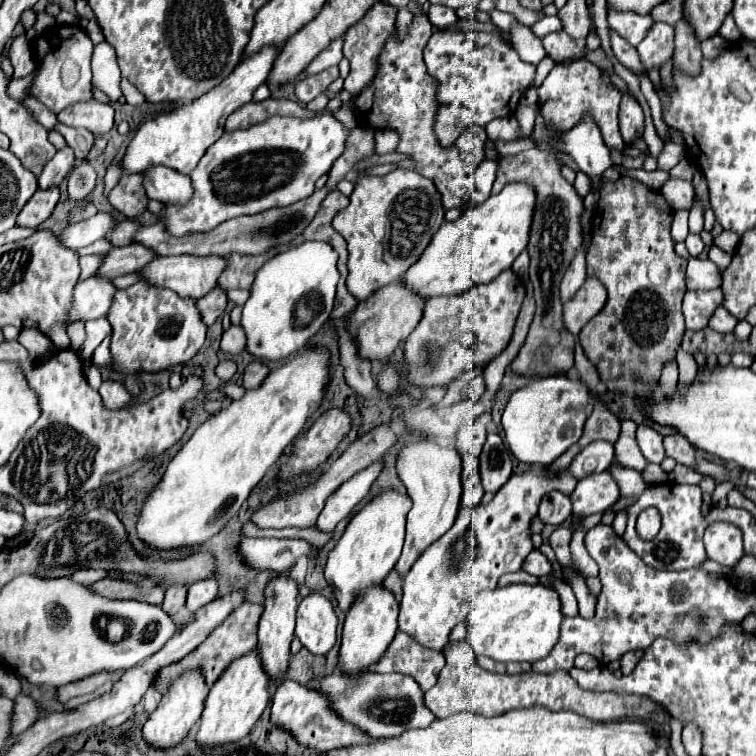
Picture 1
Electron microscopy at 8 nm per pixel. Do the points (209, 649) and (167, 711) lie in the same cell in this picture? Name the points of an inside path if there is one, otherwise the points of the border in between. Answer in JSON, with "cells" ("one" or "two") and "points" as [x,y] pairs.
{"cells":"two","points":[[163,695],[166,695],[168,693],[170,686],[172,686],[172,684],[182,674],[190,672],[198,671],[203,676],[206,686],[210,687]]}

